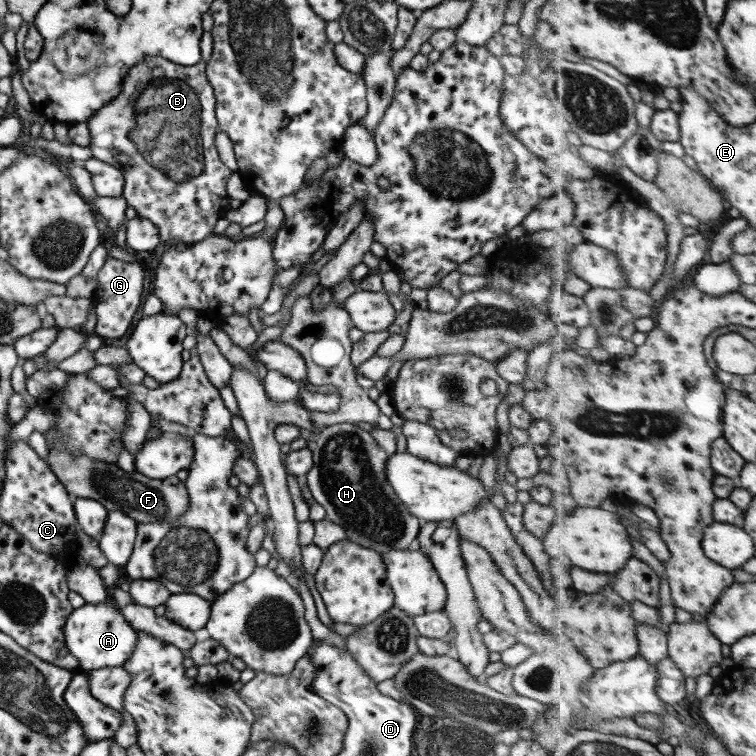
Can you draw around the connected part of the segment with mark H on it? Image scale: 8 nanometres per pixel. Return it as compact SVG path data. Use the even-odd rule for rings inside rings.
M352 423L327 425L314 435L310 452L312 467L302 481L307 485L311 498L324 508L325 517L343 528L347 541L379 554L393 548L414 546L420 528L418 519L407 512L389 486L386 478L387 454L369 431Z

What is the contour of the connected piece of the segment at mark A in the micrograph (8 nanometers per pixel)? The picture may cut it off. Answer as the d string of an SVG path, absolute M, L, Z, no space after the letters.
M85 603L67 616L63 623L63 636L65 646L71 656L78 660L80 670L87 672L99 668L122 667L135 647L137 630L127 624L117 608L105 603Z

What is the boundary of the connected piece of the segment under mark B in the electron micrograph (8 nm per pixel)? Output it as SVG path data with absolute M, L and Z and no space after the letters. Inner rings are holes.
M145 56L138 64L133 64L128 68L127 73L122 78L121 91L107 105L97 110L87 121L86 128L89 134L88 147L91 150L91 156L119 168L123 176L122 198L125 203L136 214L144 219L150 220L158 228L159 240L161 242L183 242L183 244L195 244L203 240L207 234L212 234L213 226L219 218L224 218L225 213L229 210L230 198L226 195L225 186L232 173L219 160L218 154L213 146L213 136L216 134L218 125L214 116L214 95L213 88L207 81L204 69L205 63L200 60L197 64L183 67L179 64L173 64L161 58L161 56Z

